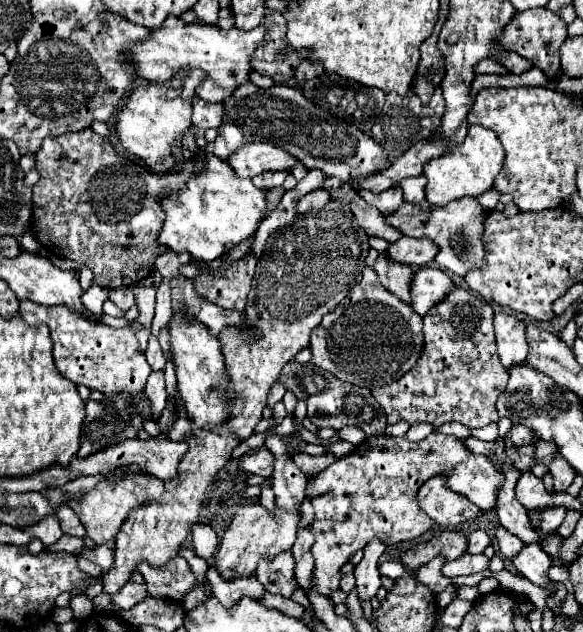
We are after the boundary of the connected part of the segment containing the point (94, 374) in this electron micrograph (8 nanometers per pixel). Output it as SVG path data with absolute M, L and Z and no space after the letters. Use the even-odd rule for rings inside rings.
M32 301L20 303L20 315L28 321L30 327L46 323L50 327L50 337L54 343L54 363L58 371L76 385L86 385L108 397L122 393L126 397L136 397L144 391L146 379L152 373L146 357L138 351L136 335L130 327L108 327L100 323L90 323L84 317L78 317L68 307L44 307Z

